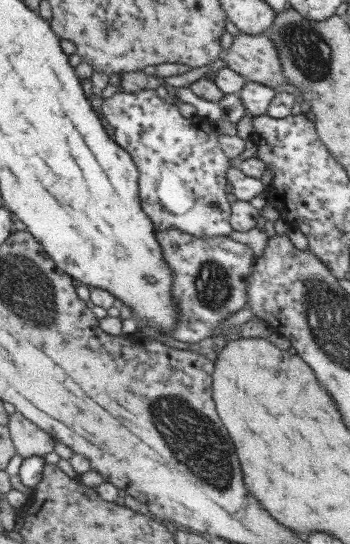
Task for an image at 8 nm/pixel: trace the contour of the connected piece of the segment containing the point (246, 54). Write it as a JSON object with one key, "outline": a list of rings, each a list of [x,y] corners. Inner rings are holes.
{"outline":[[[239,33],[232,47],[224,52],[228,68],[240,73],[250,82],[267,84],[279,91],[288,78],[284,74],[283,61],[274,41],[266,35]]]}

